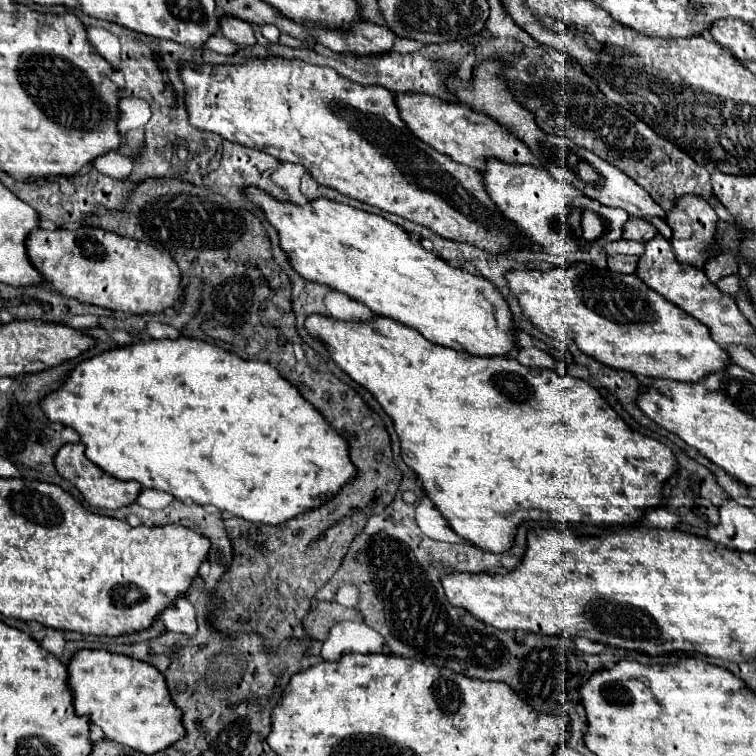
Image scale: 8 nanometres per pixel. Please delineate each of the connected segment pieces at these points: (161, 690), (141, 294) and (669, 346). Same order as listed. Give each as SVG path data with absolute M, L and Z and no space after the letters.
M82 650L72 658L68 670L76 714L88 714L108 740L142 754L156 754L186 736L182 710L172 702L166 678L152 664L104 650Z
M82 226L78 230L60 228L56 232L38 228L28 236L26 248L32 264L56 292L86 304L128 314L160 314L184 300L182 276L168 252L102 228Z
M576 264L572 268L556 268L548 272L512 270L506 274L506 280L512 294L520 300L524 314L540 332L564 342L574 340L582 352L610 368L646 378L702 382L708 374L724 370L732 364L728 352L712 340L710 330L702 322L648 288L636 274L618 274L608 268L600 270L596 266Z

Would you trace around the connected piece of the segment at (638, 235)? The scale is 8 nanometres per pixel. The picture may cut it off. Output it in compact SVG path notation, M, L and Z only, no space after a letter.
M630 218L624 226L624 238L626 240L650 240L652 236L656 236L658 230L648 222L648 220L642 220L642 218Z

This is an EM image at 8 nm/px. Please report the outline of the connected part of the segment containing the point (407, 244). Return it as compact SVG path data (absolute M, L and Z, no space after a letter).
M252 190L248 198L264 210L270 224L280 232L280 246L288 252L294 270L302 278L326 284L332 290L366 304L378 316L412 326L428 340L460 352L474 356L510 356L518 348L510 306L496 286L482 276L472 276L466 270L452 268L434 252L424 250L418 238L412 238L394 222L332 200L314 200L306 206L298 206L292 202L272 202L272 198L268 198L268 194L260 194L260 190Z

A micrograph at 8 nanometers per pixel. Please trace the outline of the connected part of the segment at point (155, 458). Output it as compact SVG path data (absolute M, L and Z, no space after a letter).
M180 338L180 340L140 340L132 342L128 346L120 346L114 350L108 350L100 356L88 358L80 362L68 380L52 394L42 398L42 410L52 422L60 422L64 426L72 426L80 436L82 444L86 446L86 456L100 466L104 472L118 480L136 480L144 488L153 488L170 492L178 500L192 500L196 504L212 504L218 510L226 510L232 516L250 520L250 522L264 522L264 524L282 524L290 518L296 518L298 514L304 514L308 510L320 508L330 498L336 496L336 492L342 490L342 486L356 478L356 466L350 460L348 454L348 442L346 438L336 432L326 418L308 402L302 398L296 386L292 386L288 380L280 376L280 372L264 362L248 362L232 352L226 352L214 344L196 340L196 338Z

